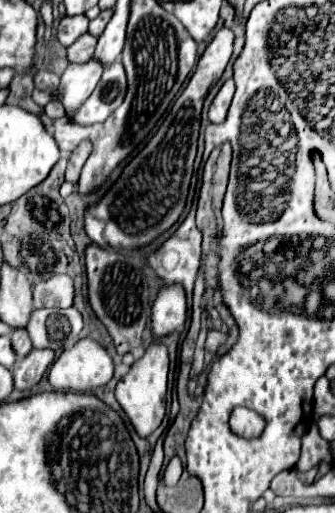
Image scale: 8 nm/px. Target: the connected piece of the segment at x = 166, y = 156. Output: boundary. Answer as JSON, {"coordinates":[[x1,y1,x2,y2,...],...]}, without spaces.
{"coordinates":[[221,27,215,33,211,43,199,57,197,69,191,75,189,85,173,103,157,133,139,151,139,155,135,155,123,167,119,179,107,189,107,193,97,203,85,209,85,233,91,237,93,243,101,247,113,245,135,249,139,245,151,243,157,235,175,225,185,207,189,181,193,175,201,107,207,91,219,81,233,53,233,39,235,33,229,27]]}

